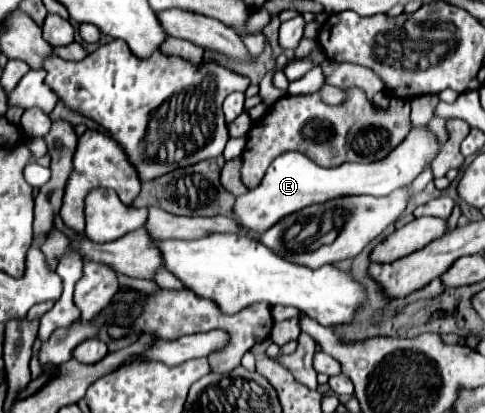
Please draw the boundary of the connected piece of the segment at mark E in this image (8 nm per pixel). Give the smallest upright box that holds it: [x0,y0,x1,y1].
[236,126,440,234]

